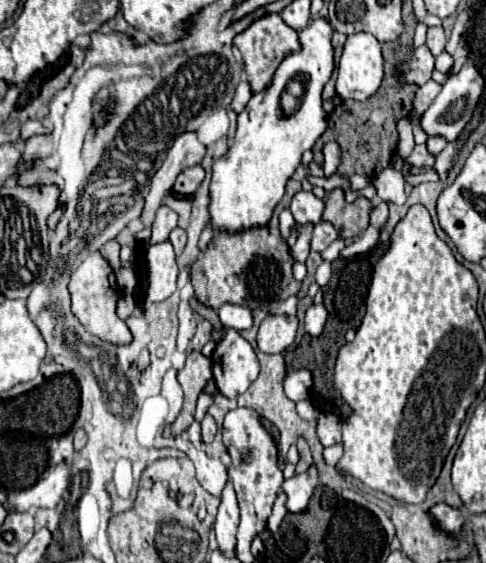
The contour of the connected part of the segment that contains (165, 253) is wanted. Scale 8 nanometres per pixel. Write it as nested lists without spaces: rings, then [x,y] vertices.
[[[158,243],[150,245],[146,253],[148,261],[148,291],[146,301],[164,301],[176,291],[176,277],[178,277],[178,265],[174,259],[172,243]]]

